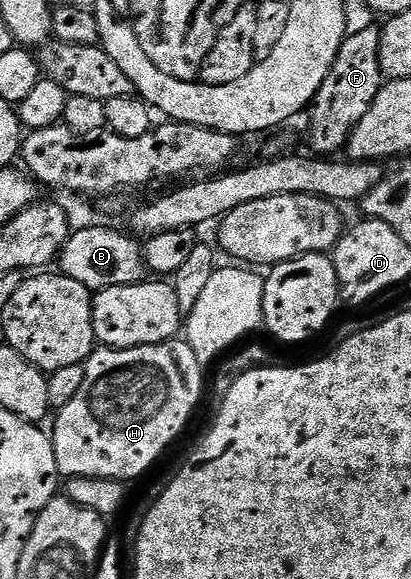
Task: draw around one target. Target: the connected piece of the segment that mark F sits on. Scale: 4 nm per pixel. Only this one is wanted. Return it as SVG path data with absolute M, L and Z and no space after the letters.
M378 25L365 28L365 32L348 34L337 52L337 60L333 60L333 68L329 68L329 76L325 76L325 84L317 88L315 99L306 111L307 142L311 145L310 153L315 156L333 156L337 150L346 147L353 128L369 112L373 100L385 85L381 72L379 49L381 48L381 30Z

